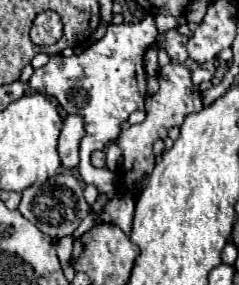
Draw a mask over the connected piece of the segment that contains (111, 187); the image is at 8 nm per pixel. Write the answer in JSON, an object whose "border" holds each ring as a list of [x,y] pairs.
{"border":[[[152,16],[136,24],[110,24],[106,36],[92,46],[88,46],[80,56],[50,56],[50,62],[38,70],[34,70],[28,86],[36,92],[54,96],[60,106],[70,114],[76,112],[84,118],[86,136],[80,142],[80,176],[86,184],[96,184],[100,192],[116,192],[118,182],[116,176],[108,168],[94,168],[90,164],[90,154],[94,150],[102,150],[112,138],[120,134],[122,122],[134,110],[144,110],[146,100],[146,70],[144,70],[144,54],[146,50],[158,42],[158,28]]]}

